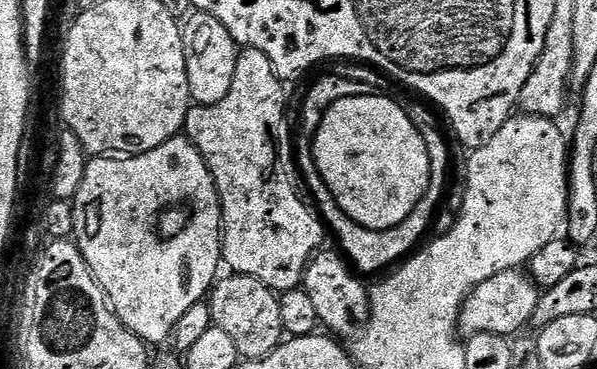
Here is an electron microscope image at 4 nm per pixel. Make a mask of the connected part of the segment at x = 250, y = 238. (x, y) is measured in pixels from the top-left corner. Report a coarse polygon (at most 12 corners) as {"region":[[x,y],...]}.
{"region":[[243,49],[187,140],[226,268],[302,286],[324,222],[297,184],[284,82]]}

